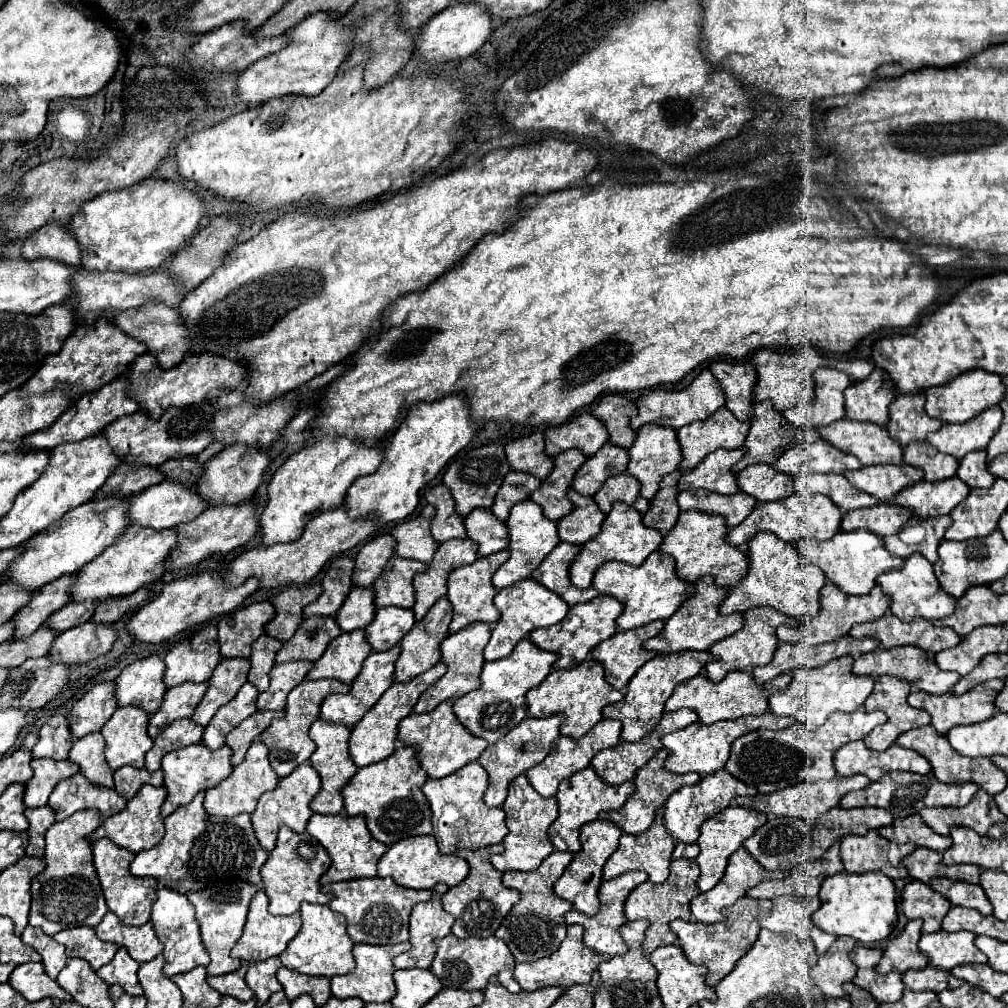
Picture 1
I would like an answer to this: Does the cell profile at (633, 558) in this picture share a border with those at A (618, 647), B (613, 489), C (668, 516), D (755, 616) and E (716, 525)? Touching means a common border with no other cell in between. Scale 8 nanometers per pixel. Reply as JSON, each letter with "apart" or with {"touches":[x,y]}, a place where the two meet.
{"A":"apart","B":{"touches":[626,504]},"C":{"touches":[650,526]},"D":"apart","E":{"touches":[660,541]}}

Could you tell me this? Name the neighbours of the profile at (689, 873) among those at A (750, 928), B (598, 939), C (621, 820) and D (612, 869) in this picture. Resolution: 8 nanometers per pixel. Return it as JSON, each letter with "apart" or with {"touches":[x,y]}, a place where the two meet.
{"A":{"touches":[672,930]},"B":{"touches":[628,895]},"C":"apart","D":{"touches":[666,877]}}

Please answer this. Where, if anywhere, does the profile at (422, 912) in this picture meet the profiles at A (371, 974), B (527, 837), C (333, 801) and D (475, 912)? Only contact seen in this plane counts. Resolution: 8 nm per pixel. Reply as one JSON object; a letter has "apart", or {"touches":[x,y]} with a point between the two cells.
{"A":{"touches":[400,953]},"B":"apart","C":"apart","D":{"touches":[446,910]}}

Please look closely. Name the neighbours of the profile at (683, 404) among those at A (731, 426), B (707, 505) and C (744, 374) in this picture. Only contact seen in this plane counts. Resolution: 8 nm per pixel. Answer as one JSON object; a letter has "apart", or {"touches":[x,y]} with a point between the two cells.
{"A":{"touches":[701,419]},"B":"apart","C":{"touches":[720,387]}}

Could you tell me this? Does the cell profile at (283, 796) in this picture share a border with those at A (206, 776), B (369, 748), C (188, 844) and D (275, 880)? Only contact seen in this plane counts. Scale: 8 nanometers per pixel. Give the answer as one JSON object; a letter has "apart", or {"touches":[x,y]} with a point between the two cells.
{"A":"apart","B":"apart","C":{"touches":[255,836]},"D":{"touches":[277,835]}}

